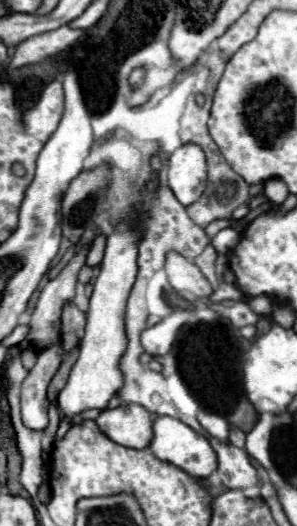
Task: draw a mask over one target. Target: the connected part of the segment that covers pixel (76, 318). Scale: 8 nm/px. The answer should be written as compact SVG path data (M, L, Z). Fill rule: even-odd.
M66 301L62 309L62 335L66 351L70 351L80 343L84 335L84 325L86 325L86 315L72 301Z

